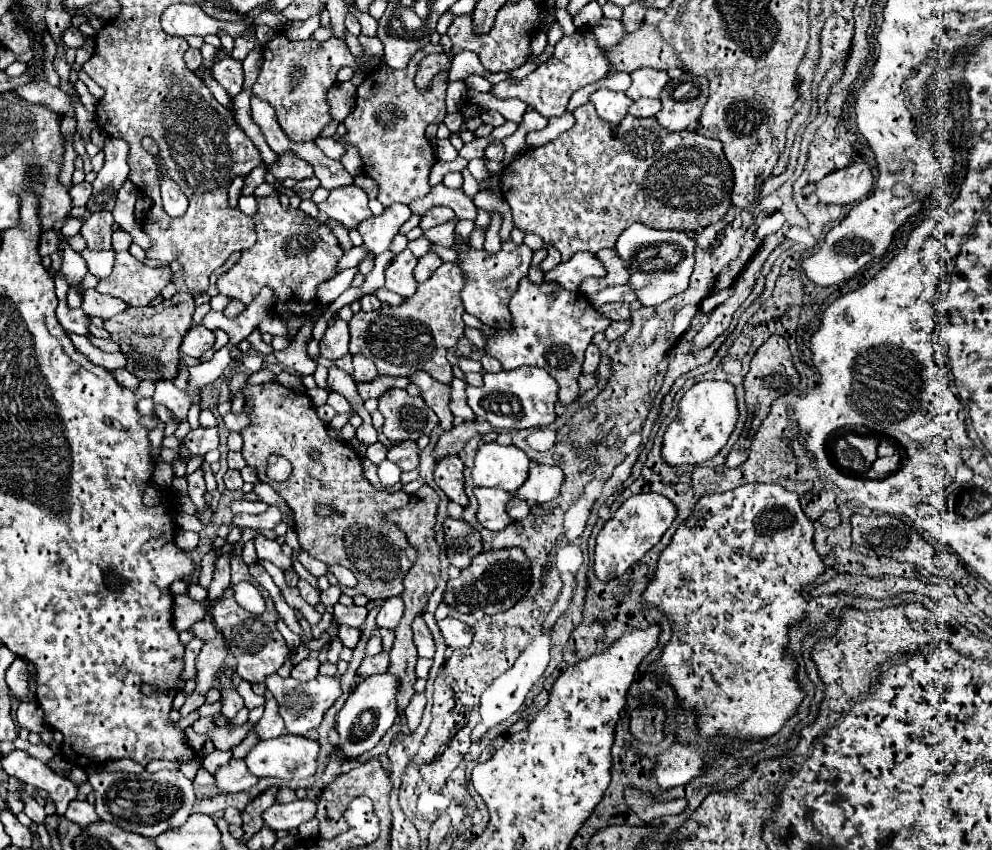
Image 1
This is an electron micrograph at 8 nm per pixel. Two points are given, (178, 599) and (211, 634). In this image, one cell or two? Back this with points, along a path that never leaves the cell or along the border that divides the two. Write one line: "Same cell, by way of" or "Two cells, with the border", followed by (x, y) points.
Two cells, with the border (188, 630), (192, 625), (195, 625), (195, 622), (201, 621), (204, 617), (207, 616)

